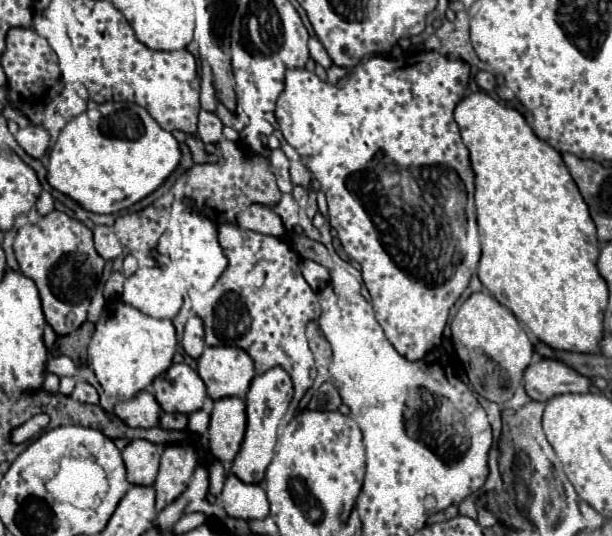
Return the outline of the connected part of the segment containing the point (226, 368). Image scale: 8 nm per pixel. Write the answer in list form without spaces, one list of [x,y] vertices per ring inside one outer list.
[[[206,347],[198,359],[196,371],[206,383],[210,399],[244,399],[254,377],[254,361],[238,347]]]

